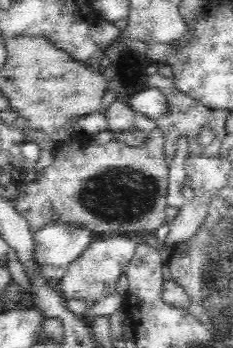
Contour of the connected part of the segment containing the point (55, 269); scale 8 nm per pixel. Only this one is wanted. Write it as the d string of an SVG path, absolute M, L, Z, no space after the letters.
M55 223L34 234L36 257L49 281L62 280L63 274L94 240L91 229L82 224Z

